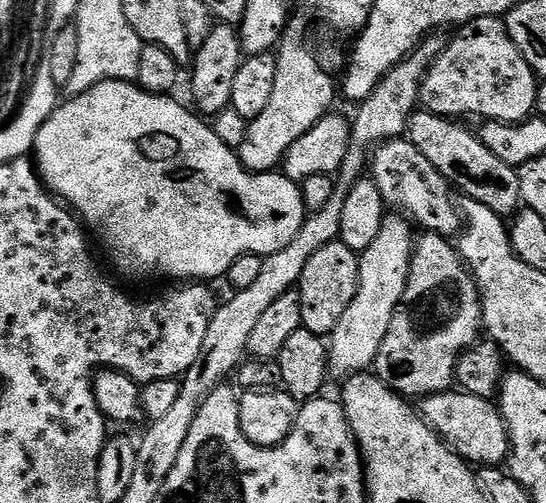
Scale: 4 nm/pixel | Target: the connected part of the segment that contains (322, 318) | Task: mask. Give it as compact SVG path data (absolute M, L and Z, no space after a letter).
M339 240L319 248L319 252L307 260L307 268L303 268L299 283L302 327L322 336L332 334L335 324L343 320L343 312L351 308L351 300L355 300L358 284L358 251L347 248Z

